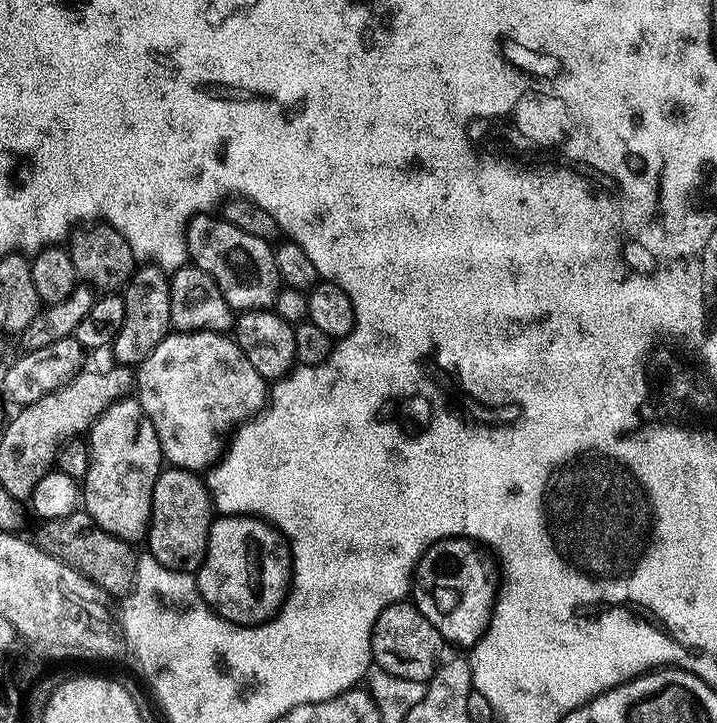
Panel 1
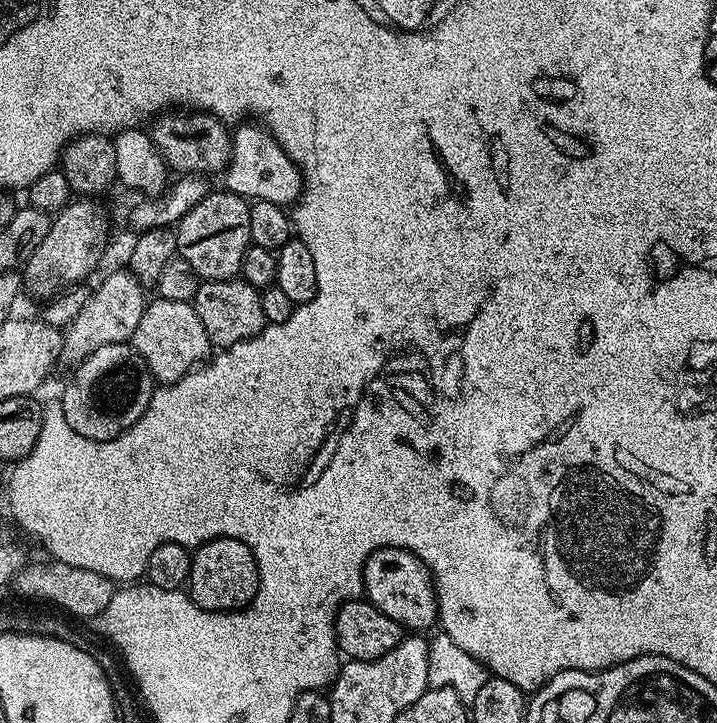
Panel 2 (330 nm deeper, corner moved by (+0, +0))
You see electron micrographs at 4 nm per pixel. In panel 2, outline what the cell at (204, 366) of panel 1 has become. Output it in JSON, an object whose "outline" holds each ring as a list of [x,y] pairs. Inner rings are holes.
{"outline":[[[149,299],[130,343],[142,362],[146,362],[153,381],[160,384],[175,384],[188,372],[199,368],[210,356],[208,335],[206,330],[202,330],[202,321],[189,302]]]}

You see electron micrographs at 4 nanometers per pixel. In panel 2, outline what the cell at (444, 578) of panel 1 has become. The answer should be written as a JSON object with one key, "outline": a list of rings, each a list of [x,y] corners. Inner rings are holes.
{"outline":[[[379,548],[370,554],[364,567],[364,596],[406,630],[424,630],[438,620],[436,586],[432,571],[405,548]]]}

